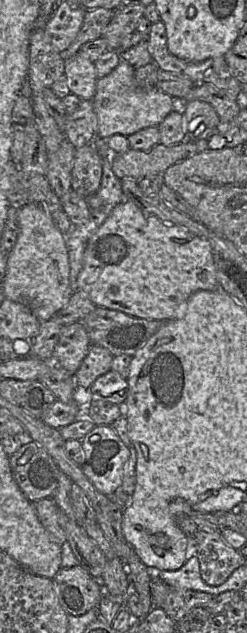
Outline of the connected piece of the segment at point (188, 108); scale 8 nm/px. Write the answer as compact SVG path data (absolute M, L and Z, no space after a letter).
M202 100L186 102L183 117L186 138L191 141L207 137L221 122L213 106Z

